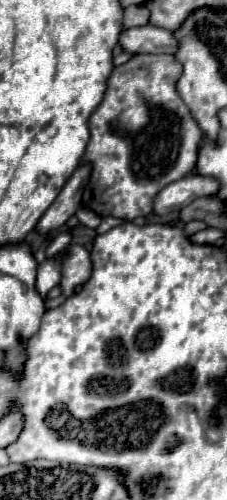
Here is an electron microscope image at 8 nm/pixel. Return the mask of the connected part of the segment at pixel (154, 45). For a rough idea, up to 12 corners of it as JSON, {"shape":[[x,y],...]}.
{"shape":[[145,25],[121,33],[127,53],[177,53],[169,29]]}

